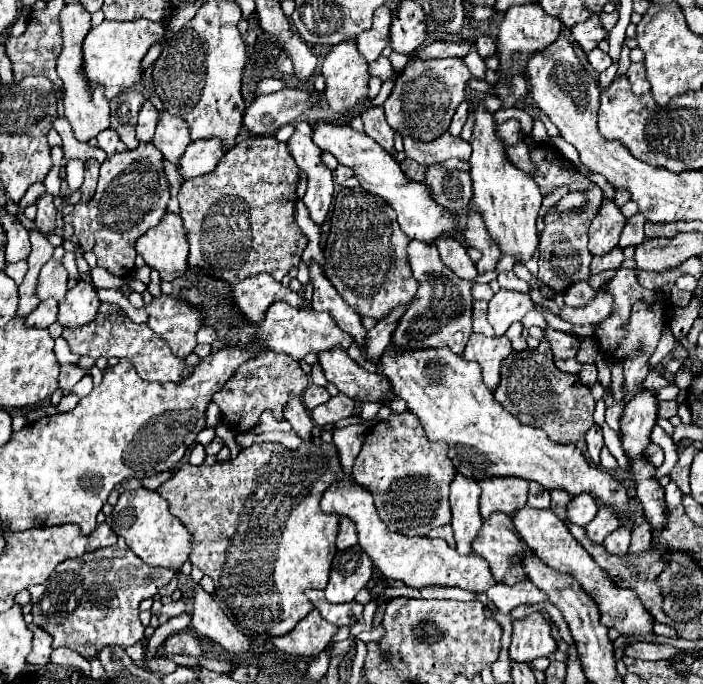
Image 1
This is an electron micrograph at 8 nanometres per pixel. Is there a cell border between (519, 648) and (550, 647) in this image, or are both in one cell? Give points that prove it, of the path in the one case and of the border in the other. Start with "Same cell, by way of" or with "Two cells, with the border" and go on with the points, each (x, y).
Same cell, by way of (528, 651)

